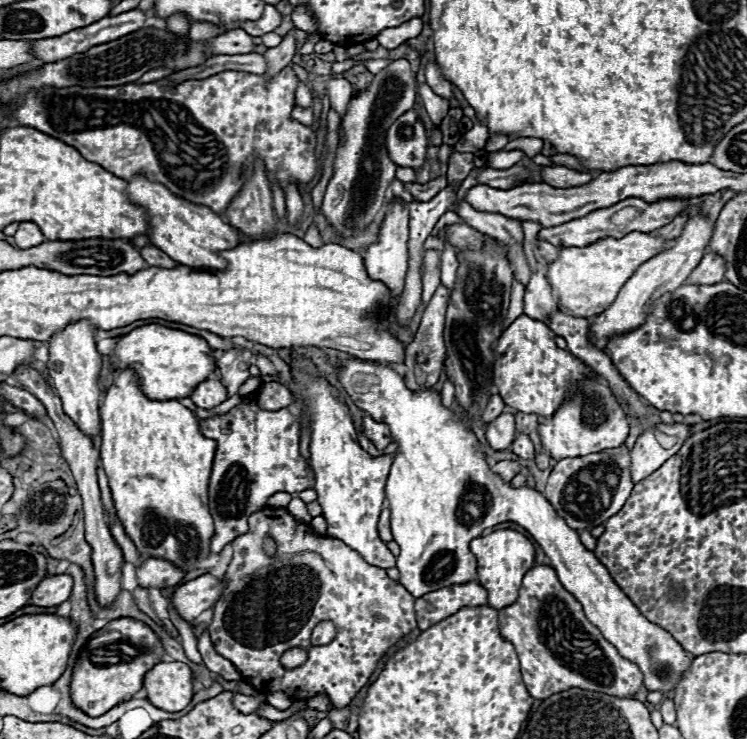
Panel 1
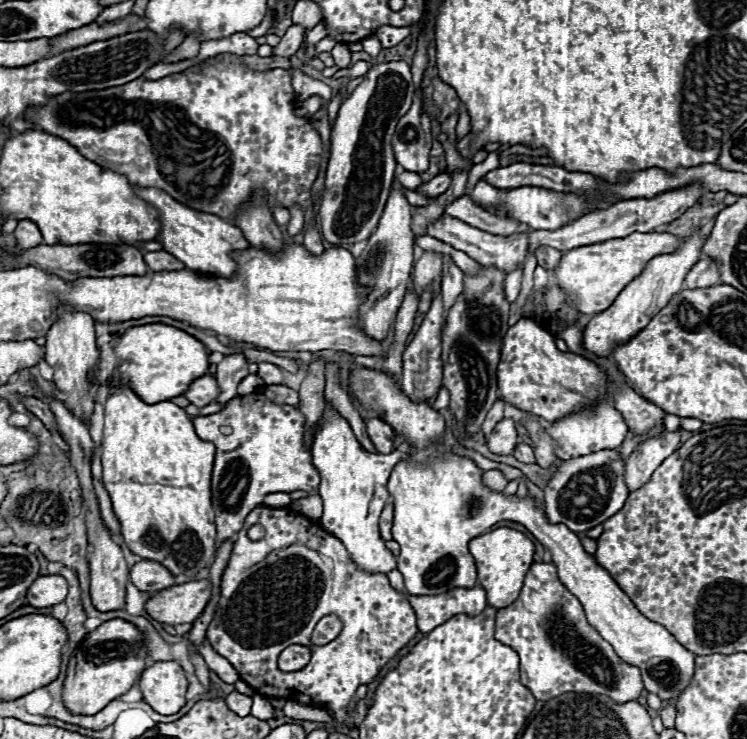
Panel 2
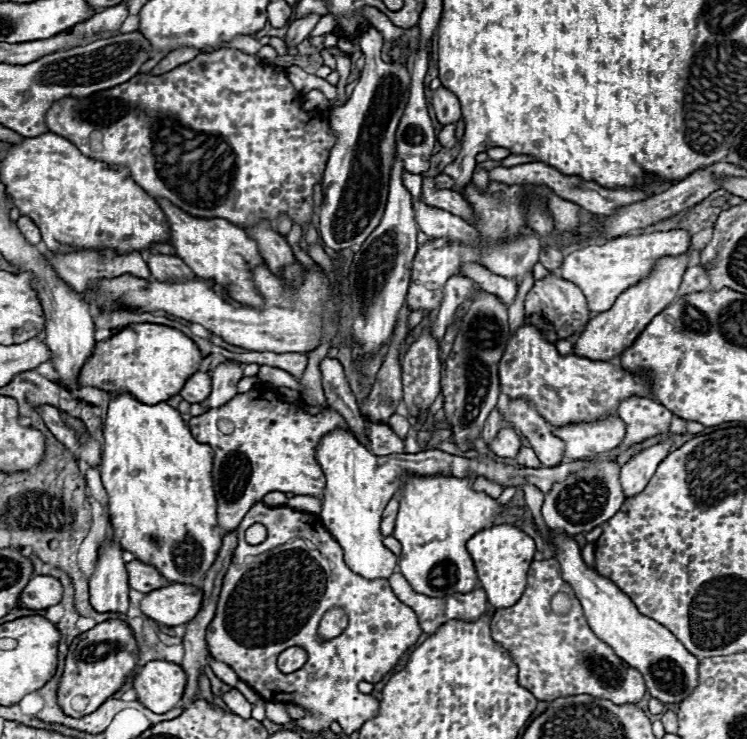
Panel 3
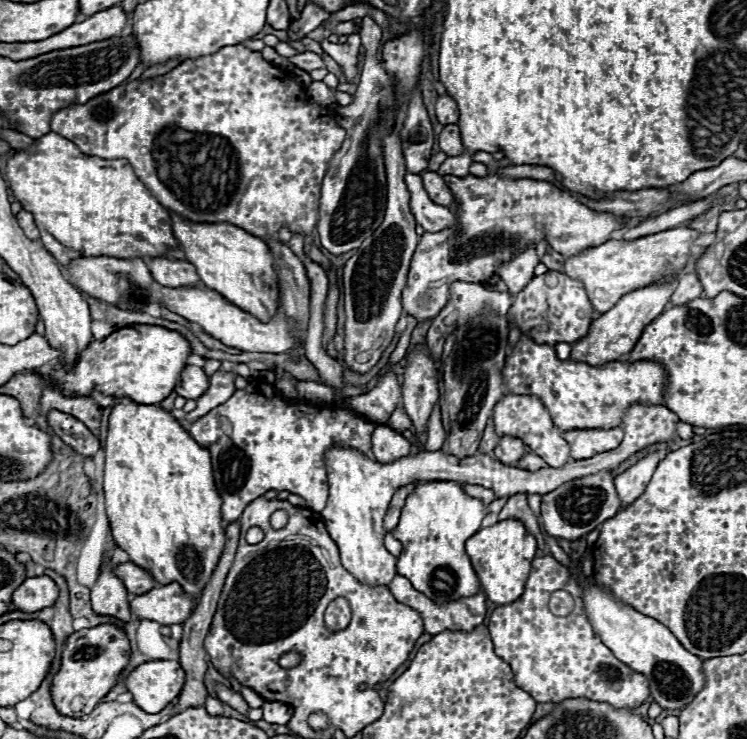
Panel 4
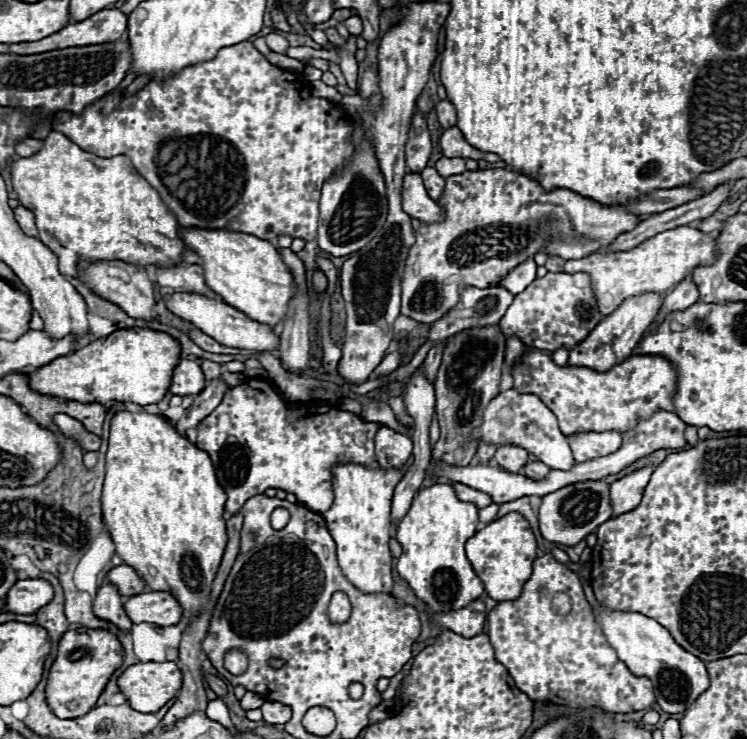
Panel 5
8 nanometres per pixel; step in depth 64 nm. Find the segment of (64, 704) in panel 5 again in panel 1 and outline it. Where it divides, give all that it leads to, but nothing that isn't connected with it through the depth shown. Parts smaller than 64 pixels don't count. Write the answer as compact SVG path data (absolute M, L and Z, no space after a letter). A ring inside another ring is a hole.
M116 618L100 628L82 648L74 666L70 694L76 708L96 718L112 706L128 702L144 686L144 674L164 658L164 646L150 626L134 618Z

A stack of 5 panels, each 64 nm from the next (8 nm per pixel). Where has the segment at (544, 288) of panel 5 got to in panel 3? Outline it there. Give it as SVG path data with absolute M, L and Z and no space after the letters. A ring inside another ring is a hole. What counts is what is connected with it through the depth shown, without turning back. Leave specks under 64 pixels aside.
M550 274L544 280L538 280L534 284L534 288L526 296L524 310L526 310L524 324L536 326L550 342L564 340L572 334L580 334L584 330L586 322L592 318L592 312L586 308L584 294L572 282L566 282L554 274Z

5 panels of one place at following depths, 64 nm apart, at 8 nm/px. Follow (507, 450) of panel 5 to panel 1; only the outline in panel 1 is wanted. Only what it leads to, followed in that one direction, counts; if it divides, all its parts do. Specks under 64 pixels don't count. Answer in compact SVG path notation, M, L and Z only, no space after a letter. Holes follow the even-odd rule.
M502 412L496 420L492 420L488 424L486 430L486 440L490 442L490 446L494 450L504 450L508 448L516 438L516 430L514 430L514 416Z

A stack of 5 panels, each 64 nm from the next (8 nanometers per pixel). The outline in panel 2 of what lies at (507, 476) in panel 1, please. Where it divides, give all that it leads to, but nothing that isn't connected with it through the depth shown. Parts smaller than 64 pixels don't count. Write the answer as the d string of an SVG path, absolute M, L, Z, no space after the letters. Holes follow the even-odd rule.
M486 470L486 472L484 472L484 484L498 492L498 490L504 490L504 488L506 488L508 478L504 476L502 470Z

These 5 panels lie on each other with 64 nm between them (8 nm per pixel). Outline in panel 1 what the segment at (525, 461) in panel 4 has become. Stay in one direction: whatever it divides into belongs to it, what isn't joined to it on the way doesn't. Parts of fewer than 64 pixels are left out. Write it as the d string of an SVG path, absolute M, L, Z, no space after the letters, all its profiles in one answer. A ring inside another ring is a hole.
M518 434L518 436L514 438L510 450L512 450L514 454L518 454L520 458L524 458L524 460L532 460L532 458L536 456L534 444L532 444L532 440L530 440L526 434Z

